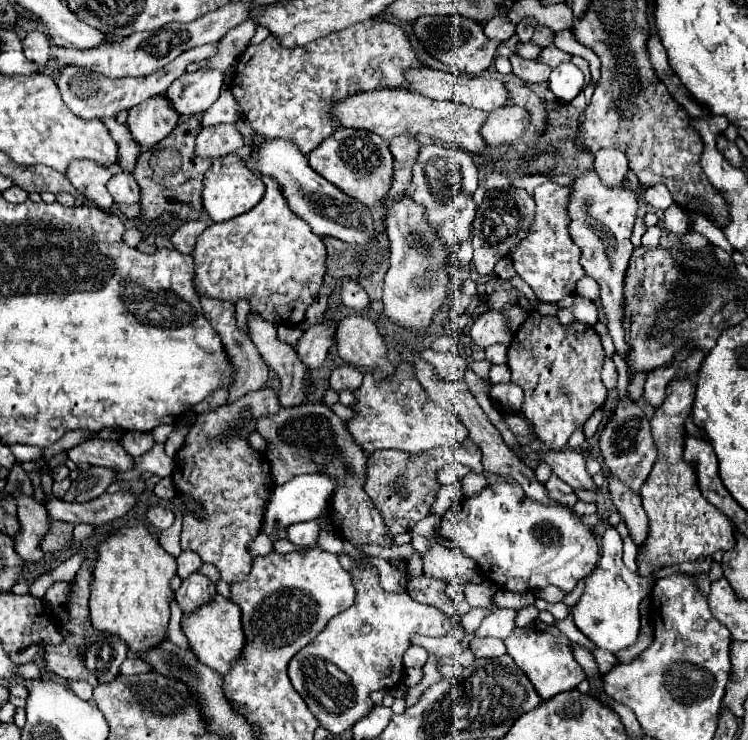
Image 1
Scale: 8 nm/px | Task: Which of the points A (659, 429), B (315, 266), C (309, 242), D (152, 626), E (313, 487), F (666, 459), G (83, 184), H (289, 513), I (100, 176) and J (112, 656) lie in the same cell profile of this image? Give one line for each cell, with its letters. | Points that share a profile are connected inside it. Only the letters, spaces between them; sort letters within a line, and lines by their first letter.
A F
B C
D
E H
G I
J

